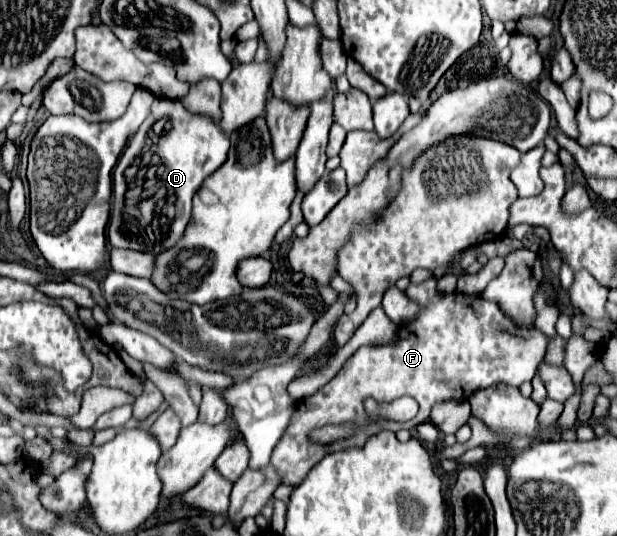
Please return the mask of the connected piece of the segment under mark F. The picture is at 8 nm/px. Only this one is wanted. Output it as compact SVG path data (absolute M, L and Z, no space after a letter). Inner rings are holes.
M429 278L421 284L409 284L405 294L419 304L419 314L415 320L401 324L397 340L387 346L359 348L327 386L323 386L311 398L305 398L305 406L297 408L287 434L279 440L271 456L271 464L277 468L283 484L297 486L307 476L307 472L325 458L325 454L333 454L345 448L361 448L381 430L399 432L401 428L417 428L429 420L433 404L447 400L469 400L477 390L489 388L493 384L521 386L523 382L533 380L537 366L545 358L549 342L537 326L519 326L499 308L497 302L485 300L479 294L441 292L435 278ZM401 396L413 396L419 402L419 414L413 420L403 424L365 424L363 402L367 398L375 398L377 402L391 402ZM343 422L353 422L359 426L353 438L327 446L309 442L307 434L313 428Z

